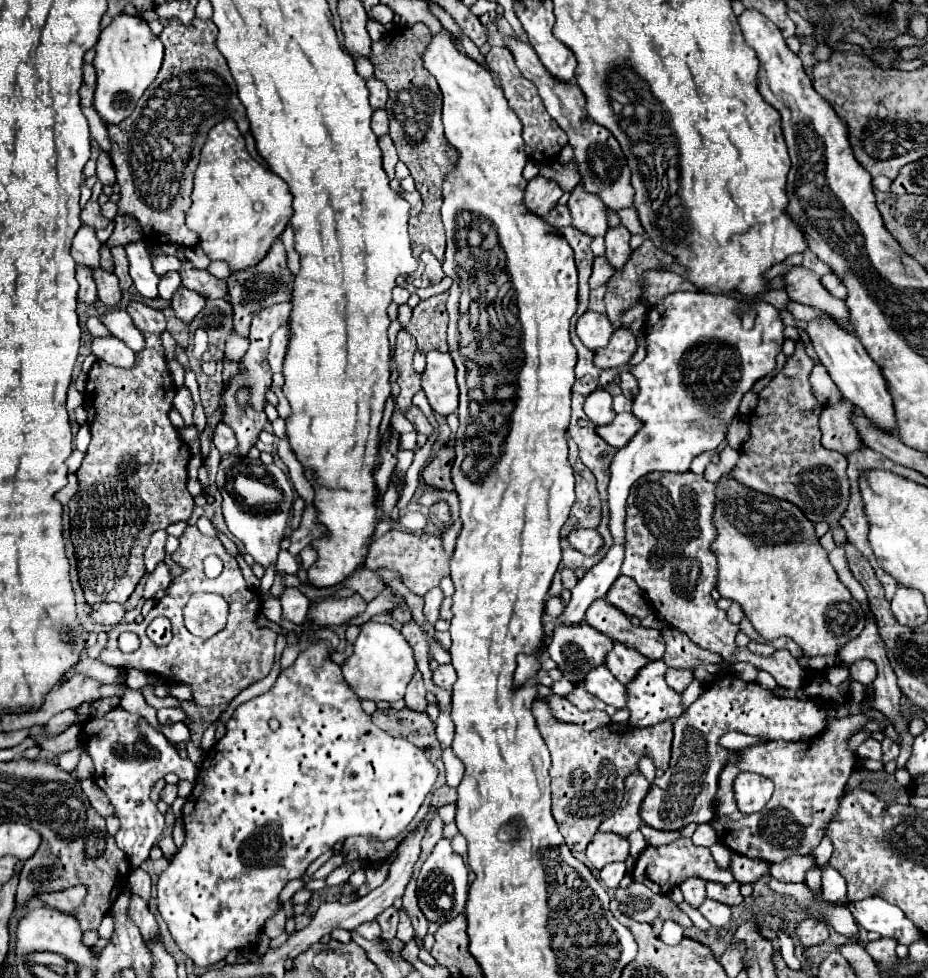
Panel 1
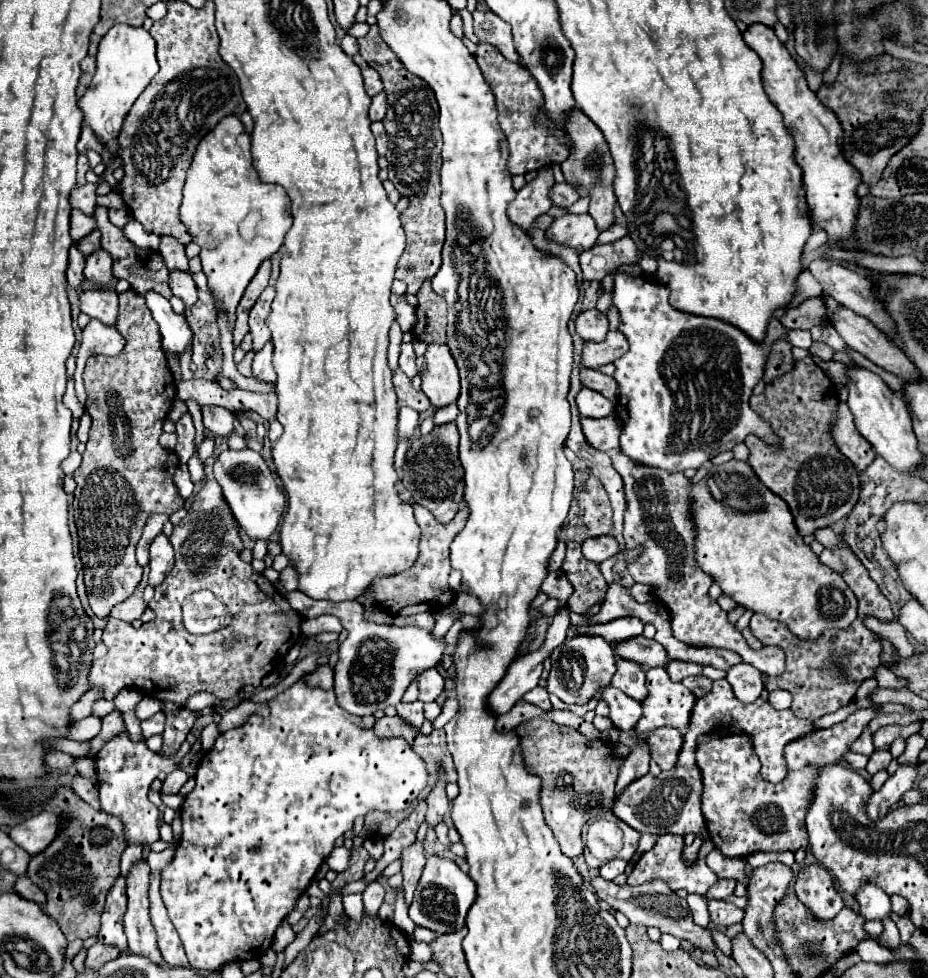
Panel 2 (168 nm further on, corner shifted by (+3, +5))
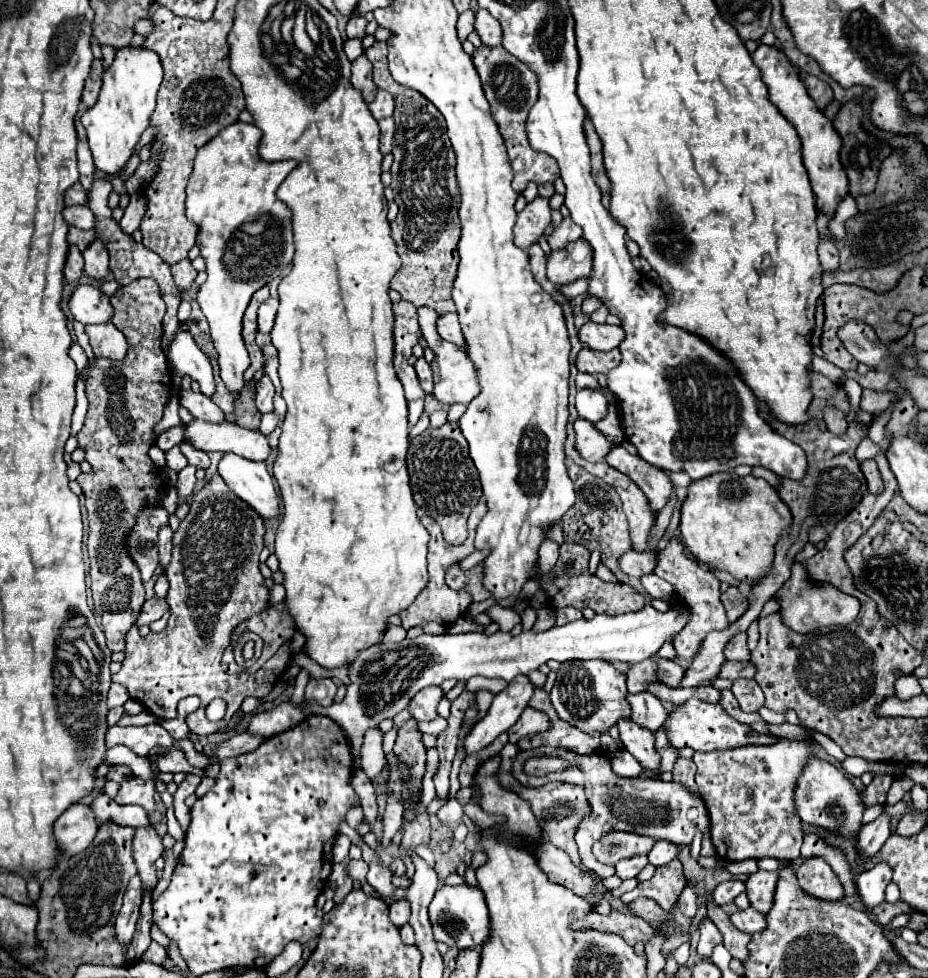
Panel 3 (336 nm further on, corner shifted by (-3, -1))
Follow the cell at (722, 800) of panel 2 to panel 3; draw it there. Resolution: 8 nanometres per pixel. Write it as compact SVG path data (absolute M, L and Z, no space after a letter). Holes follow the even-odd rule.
M779 739L771 745L743 745L725 751L709 751L695 753L693 761L697 765L697 787L707 805L711 819L711 841L717 849L717 855L723 861L743 861L743 859L763 859L763 857L779 857L779 859L797 859L803 843L801 819L795 809L795 787L801 777L807 761L821 749L815 741L789 741Z

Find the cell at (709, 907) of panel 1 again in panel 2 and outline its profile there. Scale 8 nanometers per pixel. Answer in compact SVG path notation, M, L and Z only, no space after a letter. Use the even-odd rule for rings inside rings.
M709 901L709 913L711 913L711 921L719 927L729 927L735 923L741 923L745 917L745 911L735 907L733 903L727 901Z

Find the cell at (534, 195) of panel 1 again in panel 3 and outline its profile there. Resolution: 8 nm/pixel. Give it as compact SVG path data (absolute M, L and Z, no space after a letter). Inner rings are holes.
M537 197L527 207L517 213L517 223L515 223L515 245L521 249L527 249L531 243L535 243L547 225L551 223L551 209L549 209L549 199Z

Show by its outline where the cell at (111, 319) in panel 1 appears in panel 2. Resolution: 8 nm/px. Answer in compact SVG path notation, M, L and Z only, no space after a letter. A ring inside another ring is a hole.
M87 289L79 293L79 307L93 319L105 325L115 325L117 321L117 293L115 289Z

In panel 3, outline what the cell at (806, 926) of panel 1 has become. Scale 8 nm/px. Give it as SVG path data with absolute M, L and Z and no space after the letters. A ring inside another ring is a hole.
M821 857L807 859L797 869L797 881L799 881L799 887L815 899L841 901L845 897L839 877Z

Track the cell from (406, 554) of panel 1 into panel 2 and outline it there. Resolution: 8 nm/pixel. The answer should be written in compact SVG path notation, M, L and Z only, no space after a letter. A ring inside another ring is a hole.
M415 505L415 513L417 513L417 523L423 531L421 543L419 543L421 553L419 553L417 563L403 573L383 577L373 583L373 601L391 615L415 615L421 611L439 611L445 607L445 605L437 605L437 603L449 591L449 583L447 583L447 577L451 571L449 545L455 539L455 535L459 535L459 531L465 527L467 517L469 517L467 505L463 505L459 509L459 513L455 515L455 519L449 525L439 525L437 519L431 515L431 511L421 505Z

